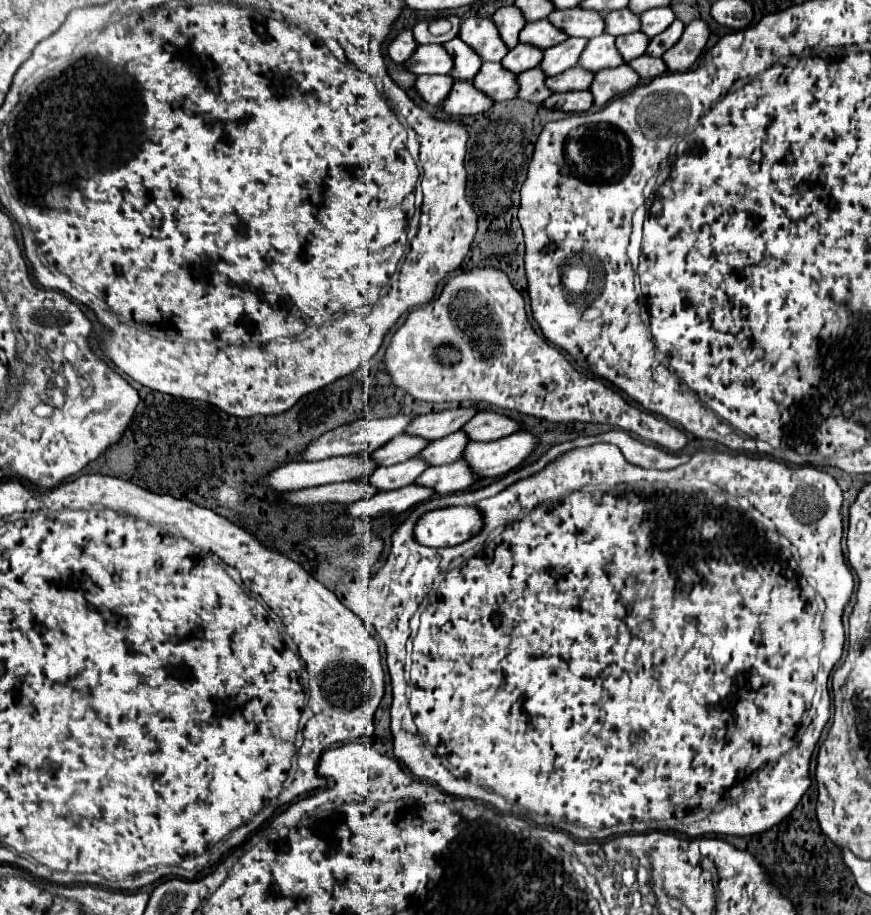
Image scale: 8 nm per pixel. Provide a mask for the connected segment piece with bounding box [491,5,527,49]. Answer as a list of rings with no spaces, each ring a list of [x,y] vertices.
[[[501,7],[501,9],[497,9],[495,13],[493,13],[493,23],[497,25],[497,29],[499,29],[499,35],[501,35],[501,39],[503,39],[503,43],[509,47],[509,49],[513,49],[517,43],[519,43],[519,31],[525,27],[525,19],[523,19],[523,15],[521,15],[521,11],[517,9],[517,7]]]

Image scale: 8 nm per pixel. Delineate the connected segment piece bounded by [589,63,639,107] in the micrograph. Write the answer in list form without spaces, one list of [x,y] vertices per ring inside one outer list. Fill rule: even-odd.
[[[619,65],[613,69],[601,69],[595,73],[595,81],[591,83],[589,91],[593,95],[593,105],[603,107],[613,97],[627,93],[639,83],[639,75],[629,69],[629,65]]]

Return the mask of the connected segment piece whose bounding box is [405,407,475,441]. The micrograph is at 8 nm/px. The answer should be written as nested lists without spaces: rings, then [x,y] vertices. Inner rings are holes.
[[[447,409],[441,413],[429,413],[413,417],[413,421],[407,425],[405,433],[415,437],[425,437],[427,441],[447,437],[455,431],[459,431],[471,417],[475,415],[475,409]]]

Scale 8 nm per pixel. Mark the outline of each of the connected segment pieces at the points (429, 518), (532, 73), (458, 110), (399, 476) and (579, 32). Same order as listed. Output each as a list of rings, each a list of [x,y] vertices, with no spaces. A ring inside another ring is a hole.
[[[475,507],[435,509],[415,523],[413,537],[425,547],[453,547],[479,533],[481,525]]]
[[[529,69],[517,75],[519,81],[519,93],[517,97],[529,103],[543,103],[551,91],[545,87],[545,75],[541,73],[541,69]]]
[[[455,81],[451,93],[441,105],[441,111],[453,117],[465,117],[465,115],[483,113],[491,105],[493,101],[485,97],[481,91],[477,91],[471,81]]]
[[[409,459],[405,463],[397,463],[391,467],[377,467],[371,477],[367,477],[369,485],[375,485],[377,491],[391,491],[411,485],[419,473],[427,469],[427,463],[421,459]]]
[[[579,7],[573,9],[563,9],[563,11],[553,11],[547,17],[557,29],[561,29],[563,33],[567,33],[569,37],[597,37],[603,33],[605,23],[603,23],[603,15],[597,11],[585,11]]]

